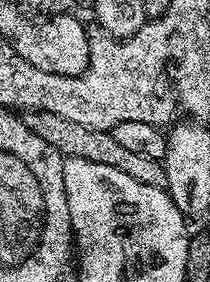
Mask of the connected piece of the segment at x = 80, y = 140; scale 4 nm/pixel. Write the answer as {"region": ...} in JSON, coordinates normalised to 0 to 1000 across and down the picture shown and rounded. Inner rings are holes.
{"region":[[[167,390],[119,397],[110,422],[129,461],[148,475],[171,475],[181,489],[205,489],[205,504],[262,518],[295,553],[324,560],[414,560],[414,574],[471,574],[490,589],[548,589],[548,603],[571,603],[586,617],[643,631],[643,645],[681,645],[681,660],[738,660],[743,667],[795,670],[795,617],[786,585],[762,567],[724,567],[681,546],[643,546],[581,521],[576,507],[548,504],[533,468],[490,461],[414,461],[414,447],[376,447],[357,433],[333,433],[324,418],[295,418],[286,404],[224,404],[224,390]]]}

